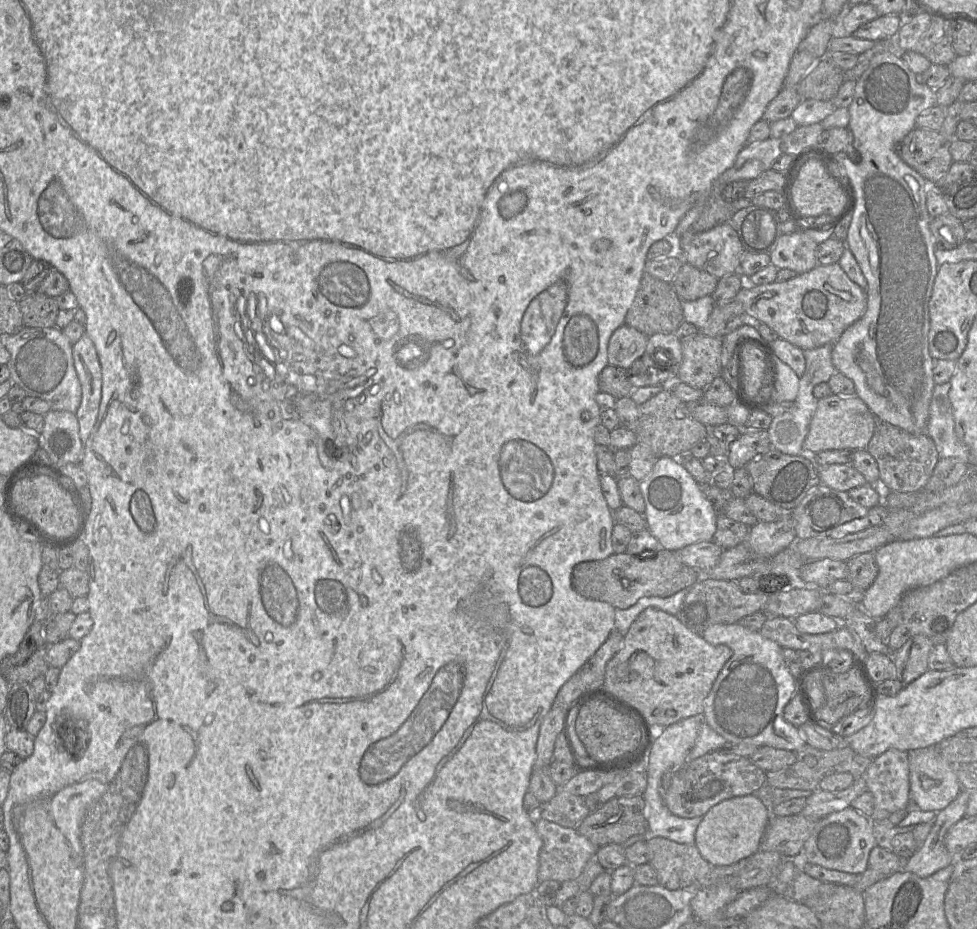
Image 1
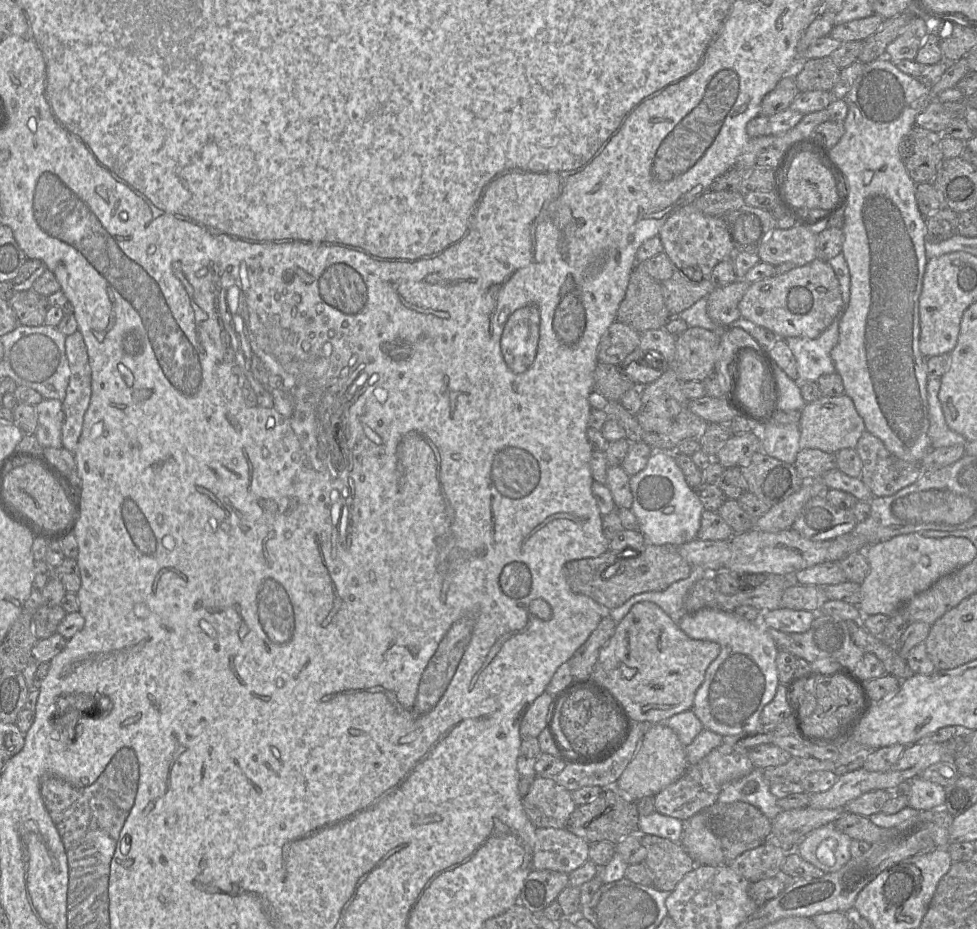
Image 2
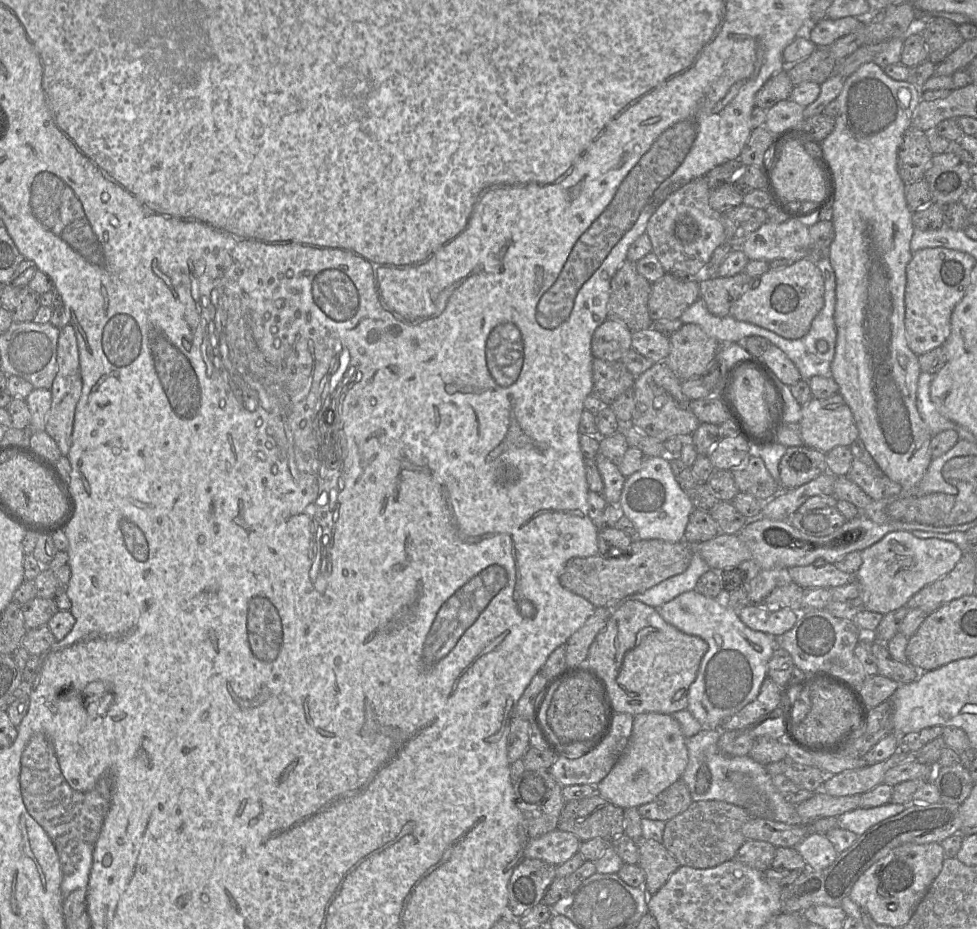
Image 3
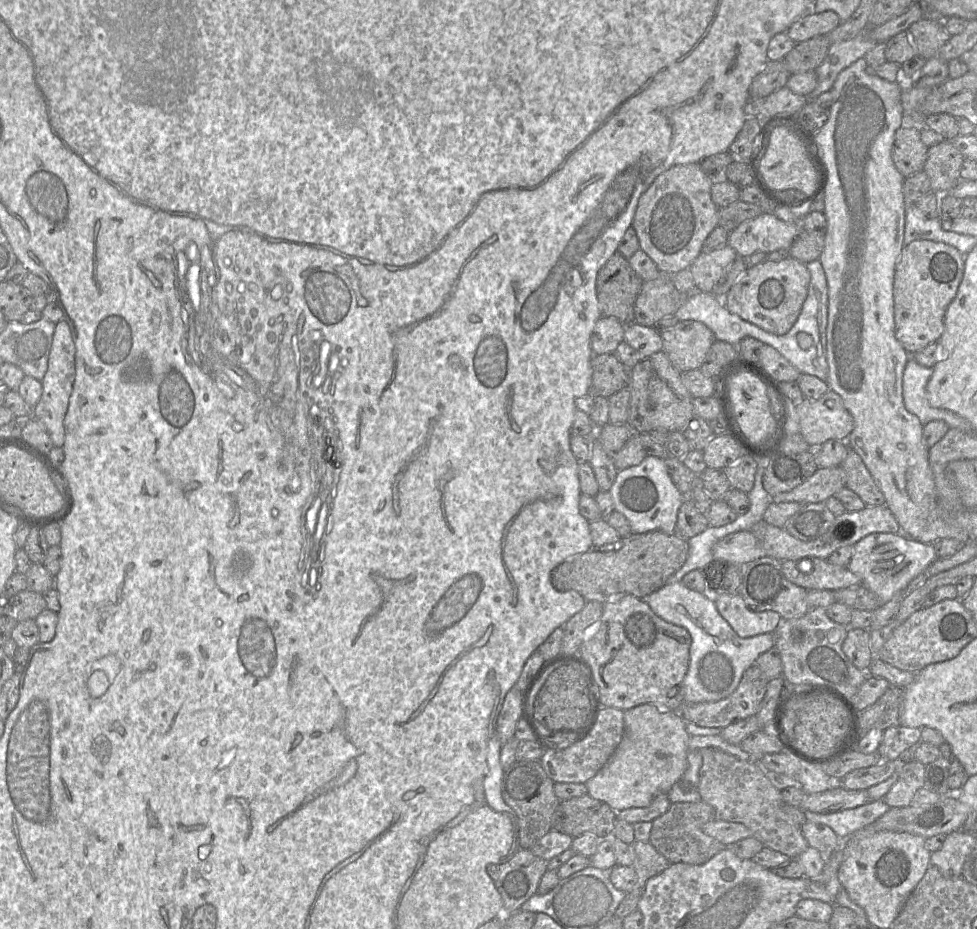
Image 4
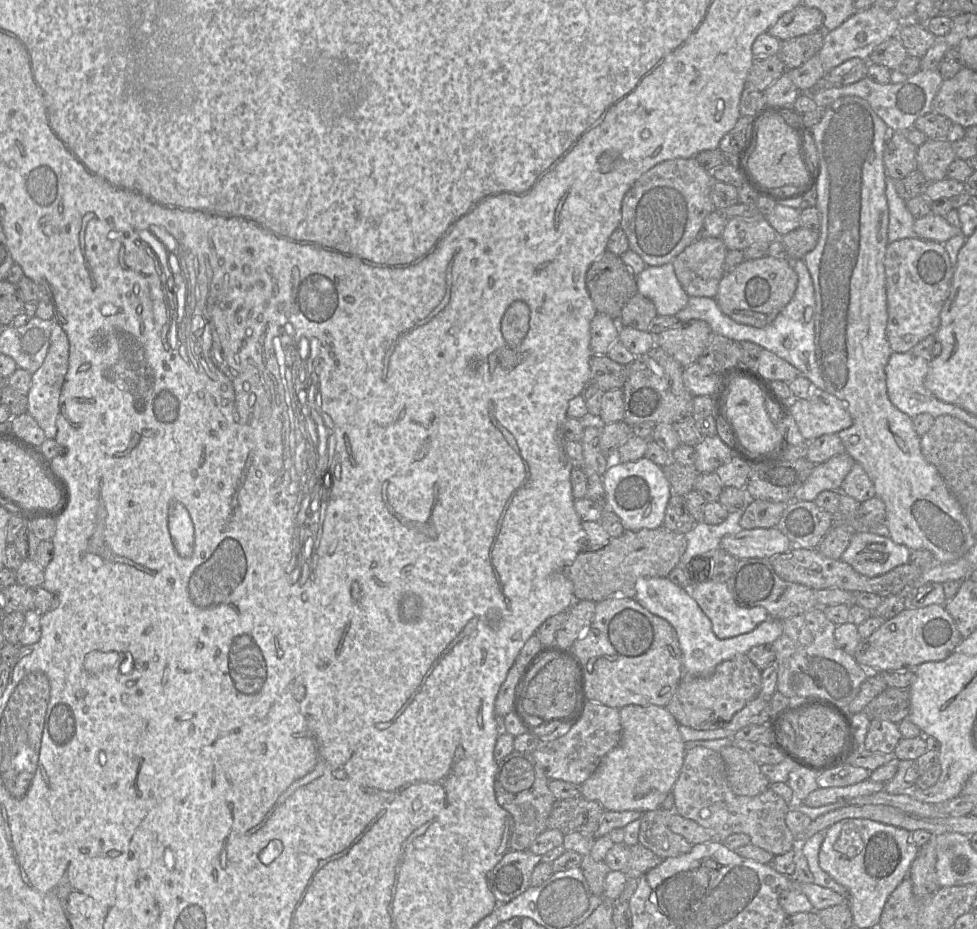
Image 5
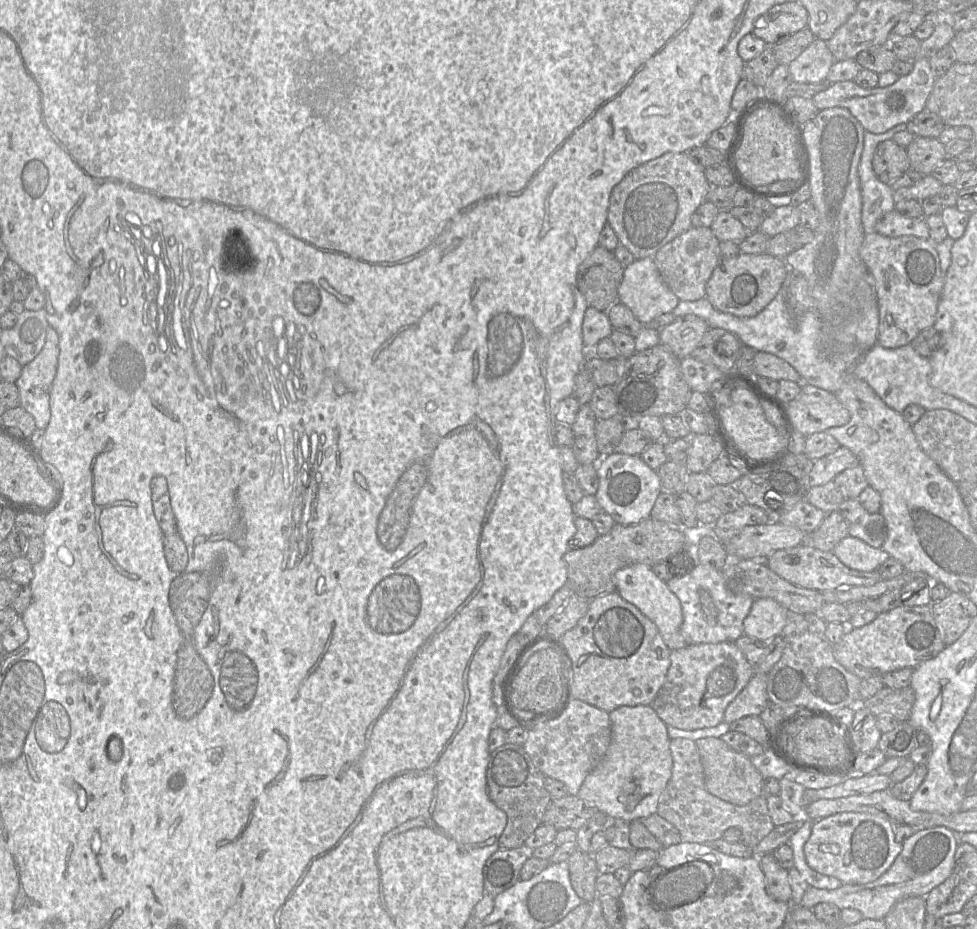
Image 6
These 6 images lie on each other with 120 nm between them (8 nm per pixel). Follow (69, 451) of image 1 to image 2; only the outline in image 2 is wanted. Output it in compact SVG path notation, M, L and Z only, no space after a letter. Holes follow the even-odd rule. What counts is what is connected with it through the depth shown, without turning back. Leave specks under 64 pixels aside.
M43 399L35 405L37 427L34 435L43 448L61 448L61 429L64 421L62 402Z

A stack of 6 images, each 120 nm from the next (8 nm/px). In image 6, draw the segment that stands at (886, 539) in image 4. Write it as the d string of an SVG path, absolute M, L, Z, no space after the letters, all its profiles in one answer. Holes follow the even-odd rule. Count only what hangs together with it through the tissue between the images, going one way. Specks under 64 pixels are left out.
M847 536L833 549L833 554L848 568L862 572L876 572L877 569L890 558L889 554L881 548L873 548L854 537Z

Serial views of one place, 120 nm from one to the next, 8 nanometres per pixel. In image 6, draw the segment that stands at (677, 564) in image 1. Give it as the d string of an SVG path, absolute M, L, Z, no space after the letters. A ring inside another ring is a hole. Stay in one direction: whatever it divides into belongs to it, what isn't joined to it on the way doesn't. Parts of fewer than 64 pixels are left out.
M651 517L632 525L616 523L606 535L599 535L589 546L569 550L564 555L567 564L567 585L572 593L588 600L616 592L614 575L619 569L643 563L653 566L664 562L686 548L686 538L681 526L673 526Z

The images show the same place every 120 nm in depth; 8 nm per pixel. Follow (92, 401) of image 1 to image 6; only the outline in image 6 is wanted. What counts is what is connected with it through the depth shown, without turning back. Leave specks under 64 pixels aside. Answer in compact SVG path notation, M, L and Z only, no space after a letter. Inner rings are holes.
M48 327L45 344L40 353L22 367L15 382L20 407L32 415L36 428L45 430L50 420L50 391L56 375L59 357L59 336Z

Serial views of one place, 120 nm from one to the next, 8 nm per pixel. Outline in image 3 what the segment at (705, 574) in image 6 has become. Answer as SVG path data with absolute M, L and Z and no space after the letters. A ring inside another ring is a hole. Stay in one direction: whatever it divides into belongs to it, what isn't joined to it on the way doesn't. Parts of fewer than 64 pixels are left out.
M748 605L738 613L739 619L751 630L772 637L791 630L799 619L798 612L789 608L768 608L768 606Z

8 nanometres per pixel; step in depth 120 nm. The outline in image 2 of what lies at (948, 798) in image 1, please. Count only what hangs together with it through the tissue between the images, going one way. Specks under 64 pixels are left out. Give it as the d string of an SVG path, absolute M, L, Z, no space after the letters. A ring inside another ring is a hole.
M915 777L905 785L908 806L917 811L927 811L943 808L945 802L944 787Z

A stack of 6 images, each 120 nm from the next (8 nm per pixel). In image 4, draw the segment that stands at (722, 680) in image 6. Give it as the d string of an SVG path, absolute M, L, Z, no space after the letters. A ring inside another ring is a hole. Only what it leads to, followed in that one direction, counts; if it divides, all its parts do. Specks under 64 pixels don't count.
M756 665L749 667L736 690L728 697L700 703L685 703L678 710L685 722L700 727L725 728L756 715L764 698L768 678Z

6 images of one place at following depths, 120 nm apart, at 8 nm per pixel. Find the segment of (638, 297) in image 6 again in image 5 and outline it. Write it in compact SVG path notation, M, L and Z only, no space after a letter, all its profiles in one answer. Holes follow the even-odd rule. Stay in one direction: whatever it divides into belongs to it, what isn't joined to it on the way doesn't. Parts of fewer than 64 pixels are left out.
M671 263L646 266L636 276L636 285L637 293L653 302L657 316L675 316L689 300Z

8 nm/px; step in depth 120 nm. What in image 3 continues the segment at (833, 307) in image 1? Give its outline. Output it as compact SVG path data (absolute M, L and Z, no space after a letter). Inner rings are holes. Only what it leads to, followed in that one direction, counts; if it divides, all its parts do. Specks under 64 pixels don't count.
M809 258L793 262L782 269L769 269L759 277L750 279L747 289L731 307L735 319L765 328L786 339L800 339L811 327L812 321L824 305L824 280L817 264Z

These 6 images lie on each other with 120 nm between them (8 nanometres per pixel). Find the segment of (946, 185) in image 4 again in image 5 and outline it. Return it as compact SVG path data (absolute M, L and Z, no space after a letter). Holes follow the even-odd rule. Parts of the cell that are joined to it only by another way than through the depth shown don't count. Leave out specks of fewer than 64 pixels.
M927 139L917 149L917 170L927 181L935 182L946 177L947 168L956 159L952 143L947 139Z

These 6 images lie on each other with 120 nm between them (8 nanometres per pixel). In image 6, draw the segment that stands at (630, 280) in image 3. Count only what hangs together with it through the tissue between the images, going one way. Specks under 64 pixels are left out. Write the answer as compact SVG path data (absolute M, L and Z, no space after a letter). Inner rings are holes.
M597 246L580 264L577 287L589 307L606 312L619 302L618 289L624 267L613 251Z

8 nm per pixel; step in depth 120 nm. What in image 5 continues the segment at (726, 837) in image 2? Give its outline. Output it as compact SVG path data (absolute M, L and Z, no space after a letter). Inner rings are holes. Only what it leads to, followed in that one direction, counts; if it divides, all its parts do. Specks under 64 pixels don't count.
M658 808L647 811L639 818L639 843L662 859L688 853L692 844L682 836L672 832L669 819L675 811Z

